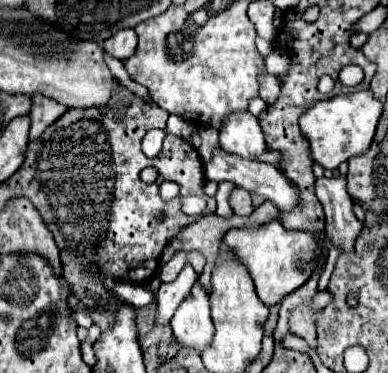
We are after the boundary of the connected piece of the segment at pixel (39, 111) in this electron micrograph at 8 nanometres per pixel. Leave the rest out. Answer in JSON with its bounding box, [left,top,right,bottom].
[30,95,68,141]

